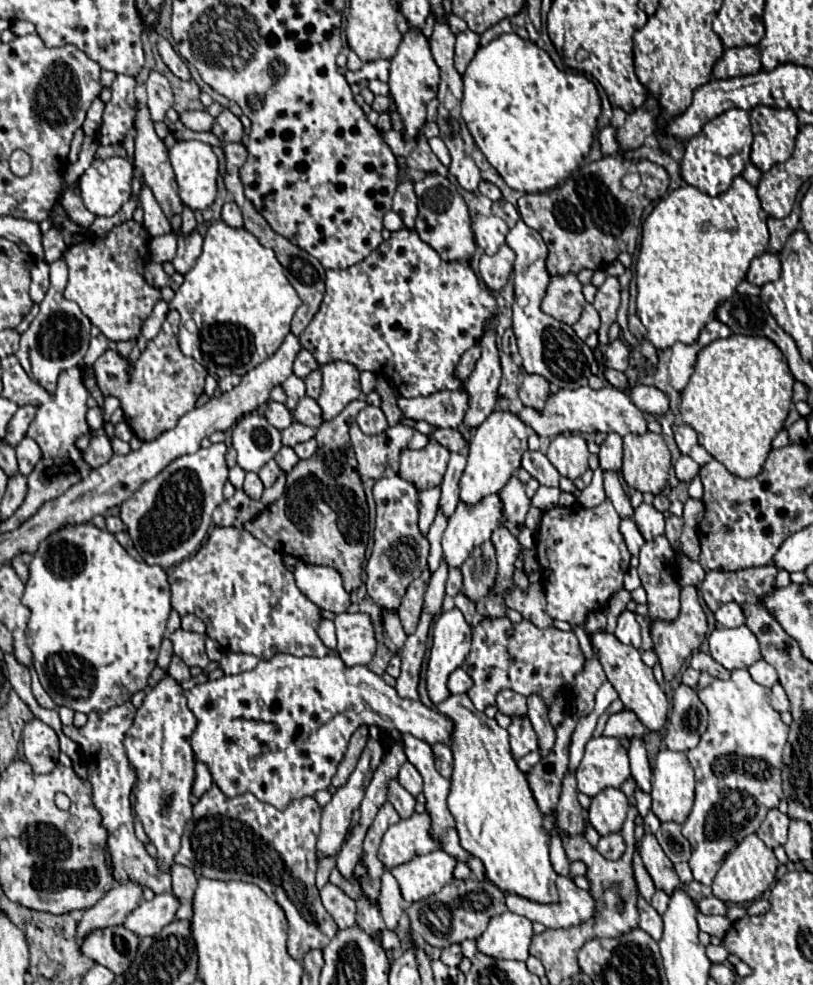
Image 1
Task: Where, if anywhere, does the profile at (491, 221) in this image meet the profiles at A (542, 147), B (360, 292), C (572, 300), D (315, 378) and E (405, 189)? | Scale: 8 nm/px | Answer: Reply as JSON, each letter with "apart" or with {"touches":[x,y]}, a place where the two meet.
{"A":"apart","B":{"touches":[494,252]},"C":"apart","D":"apart","E":"apart"}

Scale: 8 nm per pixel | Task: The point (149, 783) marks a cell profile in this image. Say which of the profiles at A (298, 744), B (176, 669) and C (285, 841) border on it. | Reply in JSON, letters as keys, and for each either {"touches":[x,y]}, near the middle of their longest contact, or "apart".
{"A":{"touches":[195,725]},"B":{"touches":[173,678]},"C":{"touches":[182,834]}}

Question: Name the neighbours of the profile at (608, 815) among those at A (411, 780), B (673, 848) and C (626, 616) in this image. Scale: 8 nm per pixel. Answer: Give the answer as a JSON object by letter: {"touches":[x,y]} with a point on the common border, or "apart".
{"A":"apart","B":"apart","C":"apart"}

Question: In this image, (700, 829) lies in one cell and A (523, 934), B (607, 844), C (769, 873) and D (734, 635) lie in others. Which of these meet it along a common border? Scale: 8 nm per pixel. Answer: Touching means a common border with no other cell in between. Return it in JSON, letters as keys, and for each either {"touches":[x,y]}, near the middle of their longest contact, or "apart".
{"A":"apart","B":"apart","C":{"touches":[726,856]},"D":{"touches":[739,668]}}

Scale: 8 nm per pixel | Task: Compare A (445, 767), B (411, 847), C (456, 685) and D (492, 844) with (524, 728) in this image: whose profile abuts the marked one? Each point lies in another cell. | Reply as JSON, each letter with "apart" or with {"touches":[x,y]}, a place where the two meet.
{"A":"apart","B":"apart","C":"apart","D":{"touches":[510,746]}}

